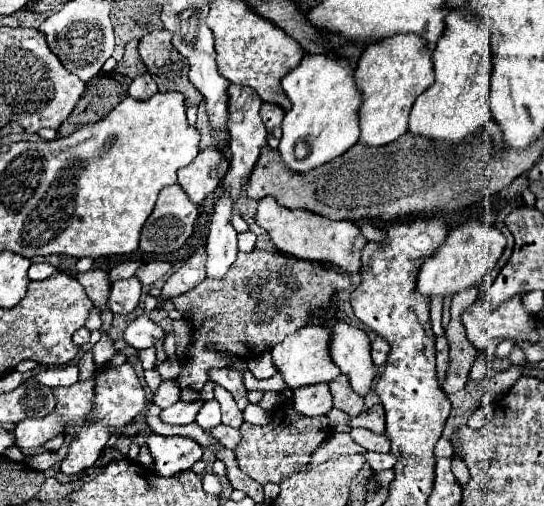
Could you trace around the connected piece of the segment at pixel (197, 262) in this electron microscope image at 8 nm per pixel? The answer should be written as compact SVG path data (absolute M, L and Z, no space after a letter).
M205 254L191 256L175 274L171 274L171 278L165 280L157 308L163 308L169 300L175 298L175 294L187 292L197 284L201 284L203 280L205 280Z

